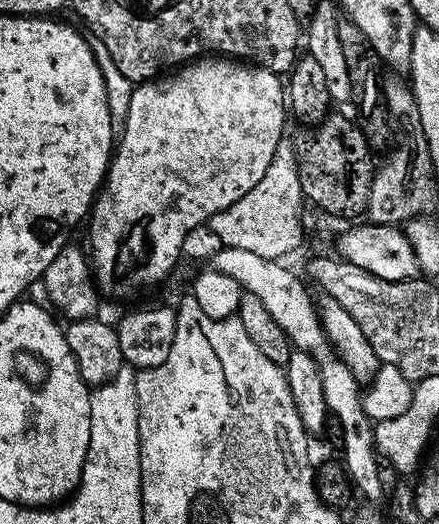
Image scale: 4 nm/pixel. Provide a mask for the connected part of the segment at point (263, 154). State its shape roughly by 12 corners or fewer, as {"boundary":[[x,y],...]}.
{"boundary":[[200,57],[138,84],[91,205],[94,286],[158,283],[261,181],[285,87]]}

